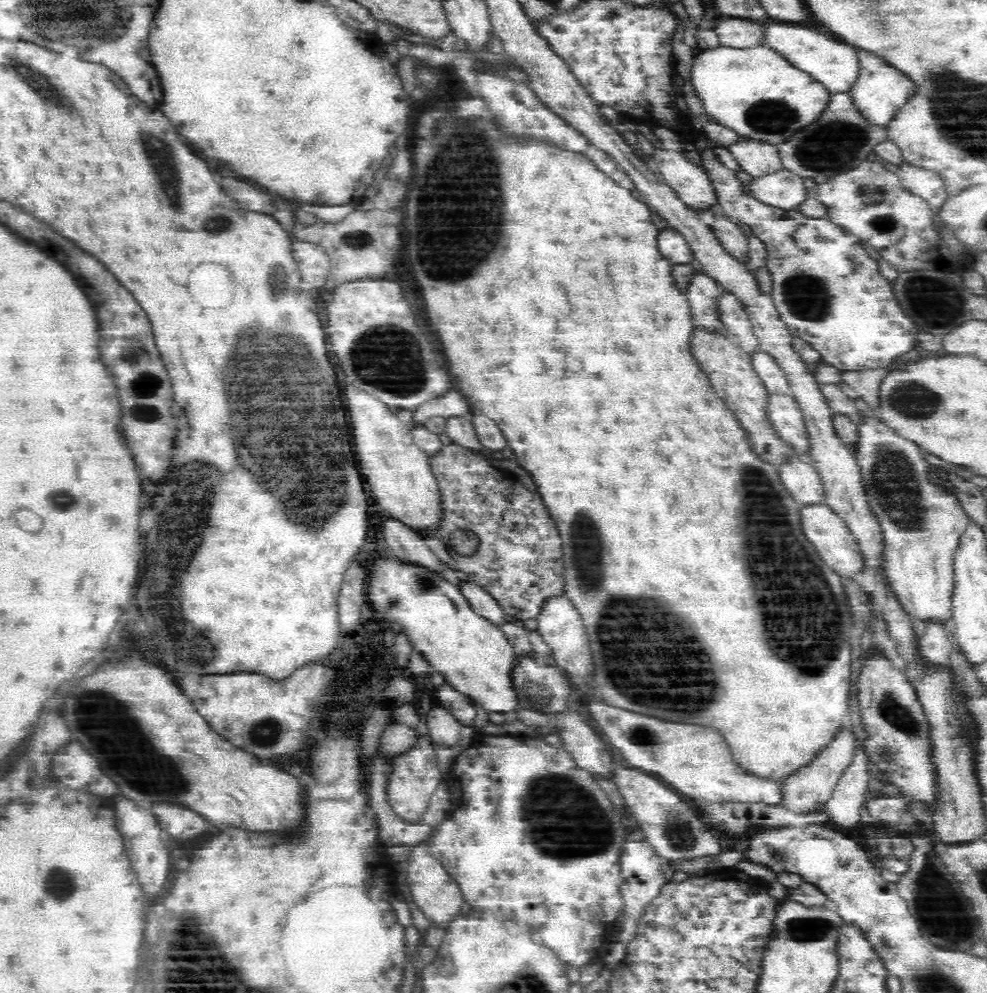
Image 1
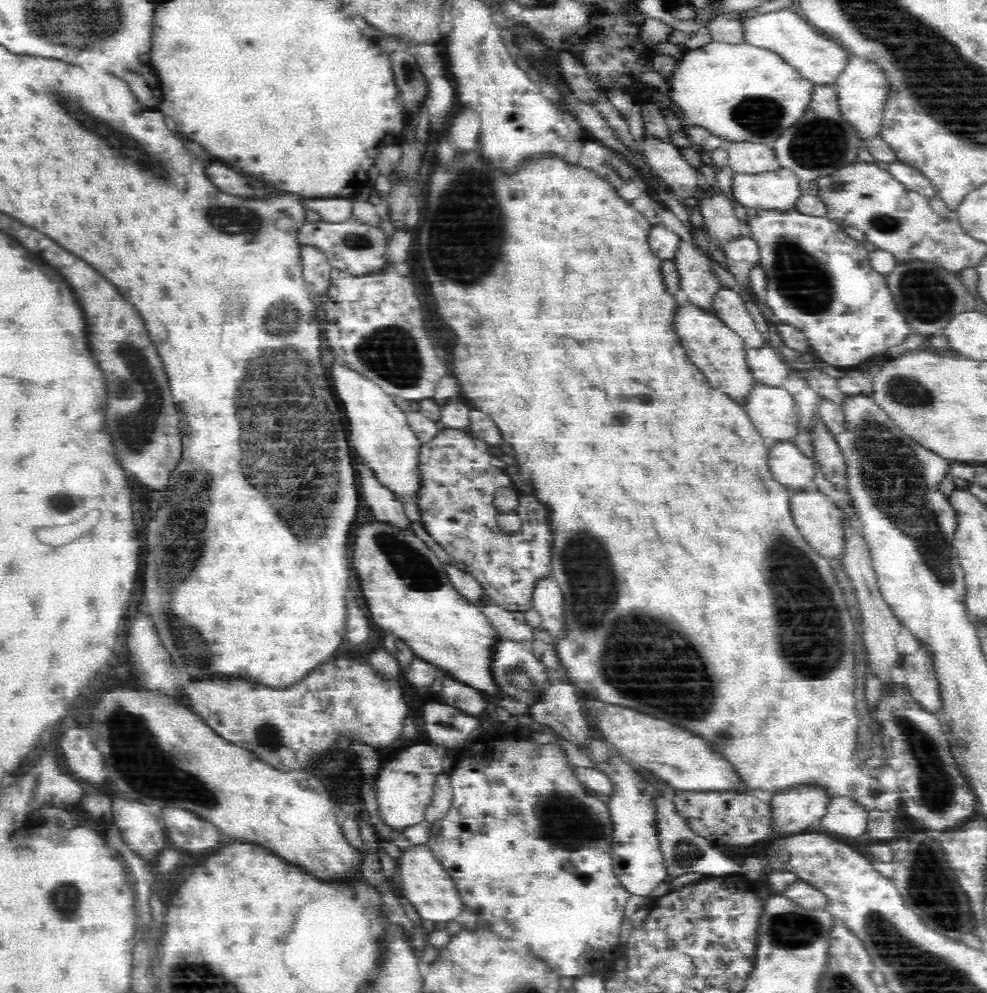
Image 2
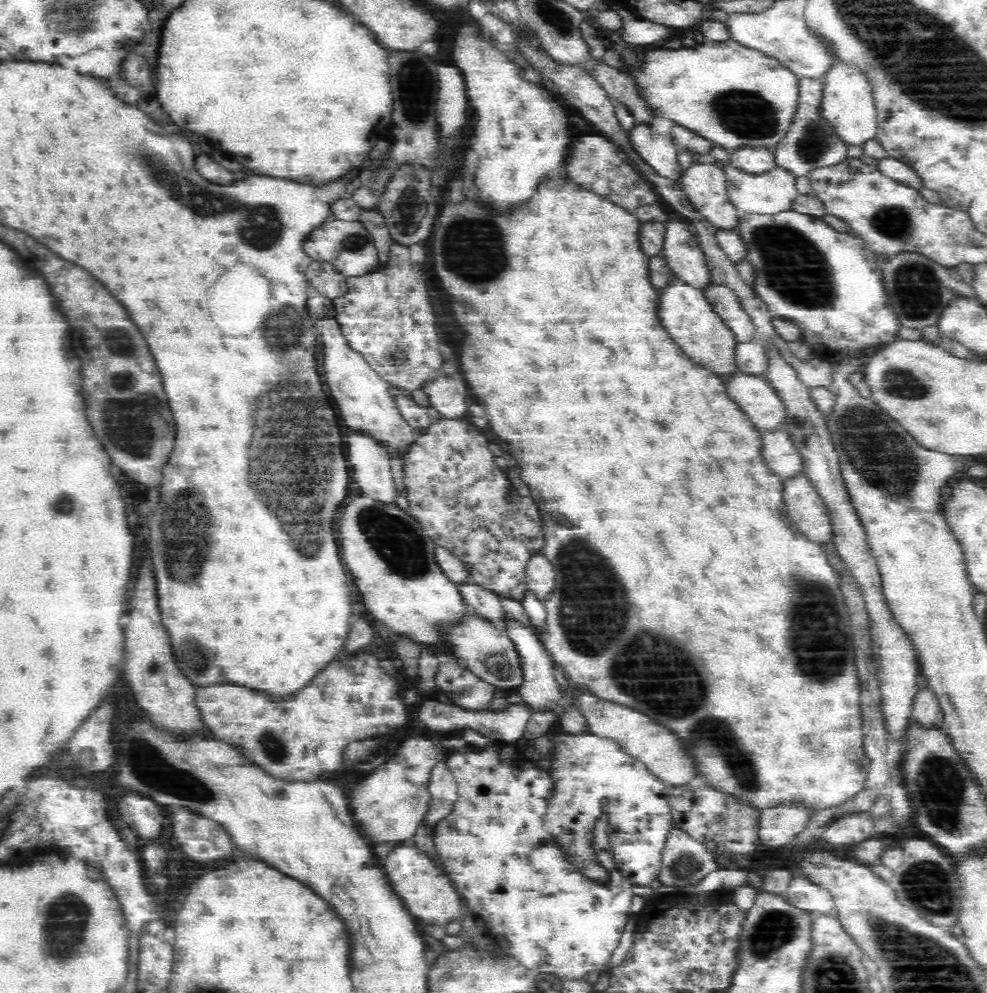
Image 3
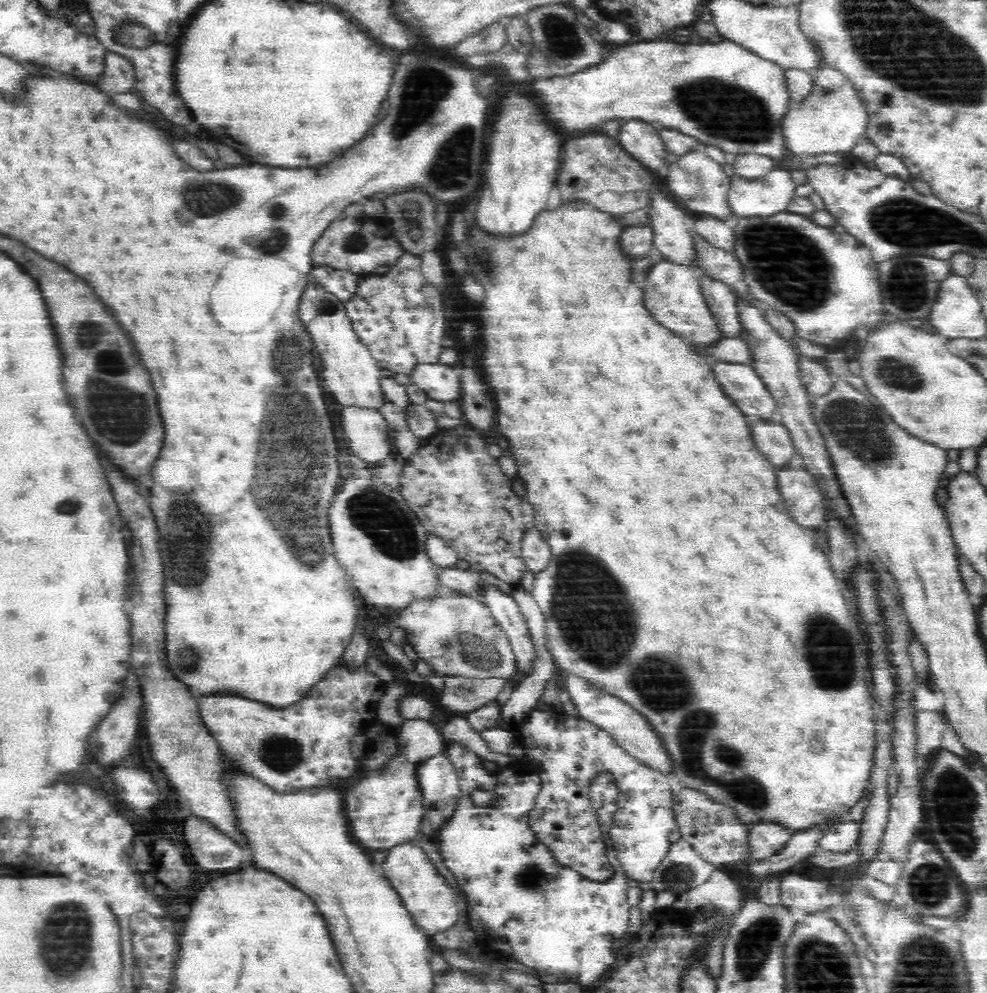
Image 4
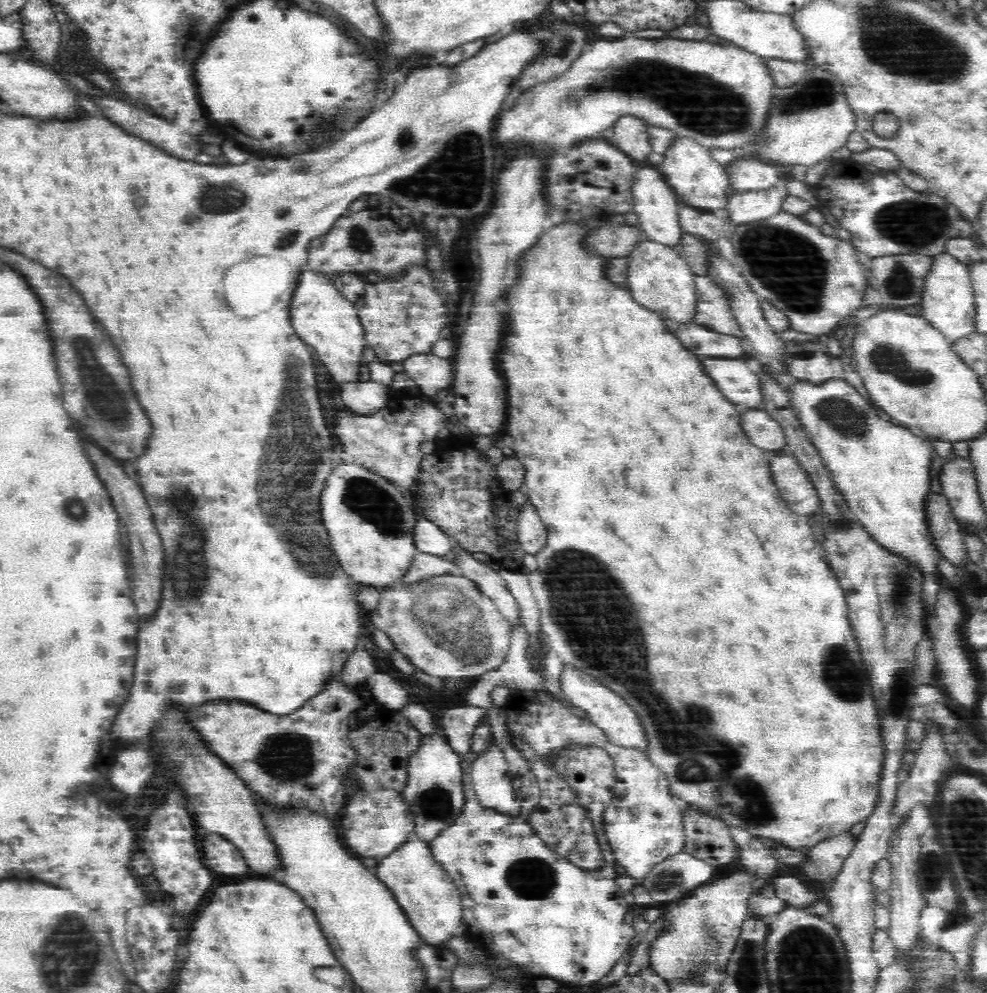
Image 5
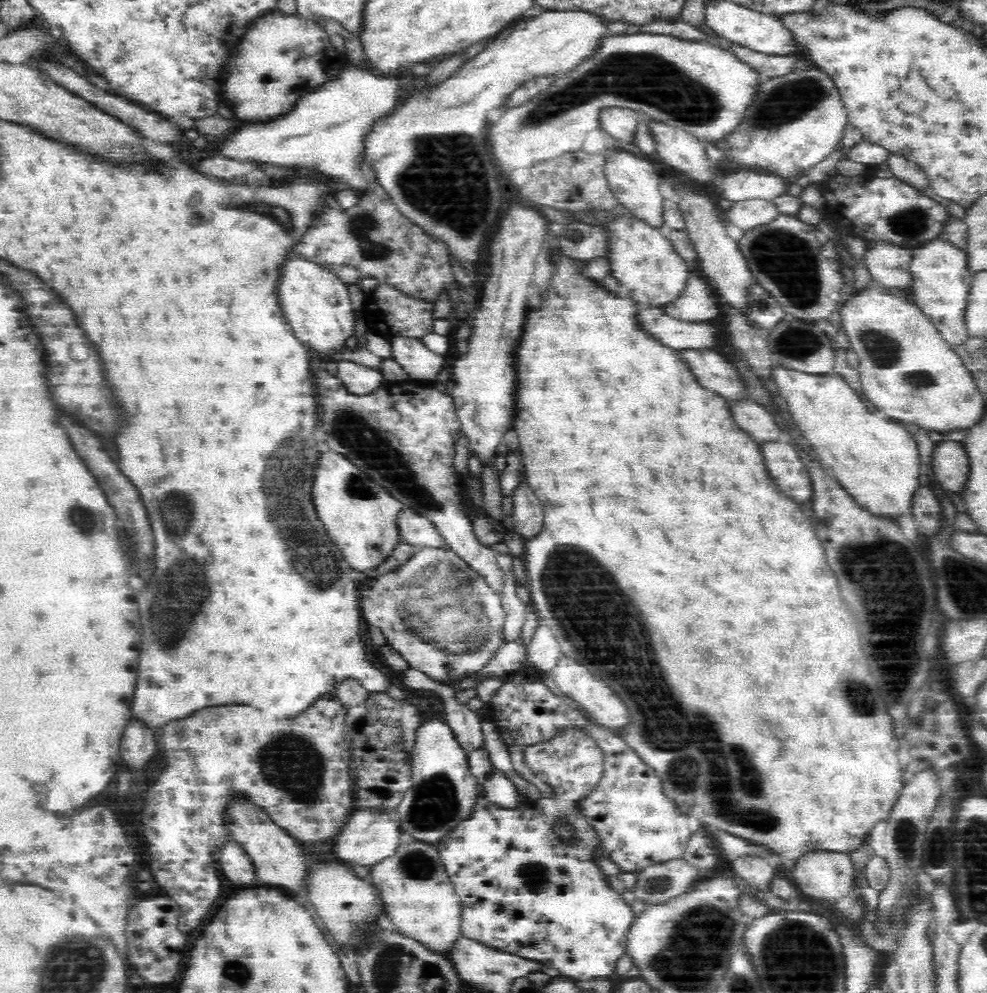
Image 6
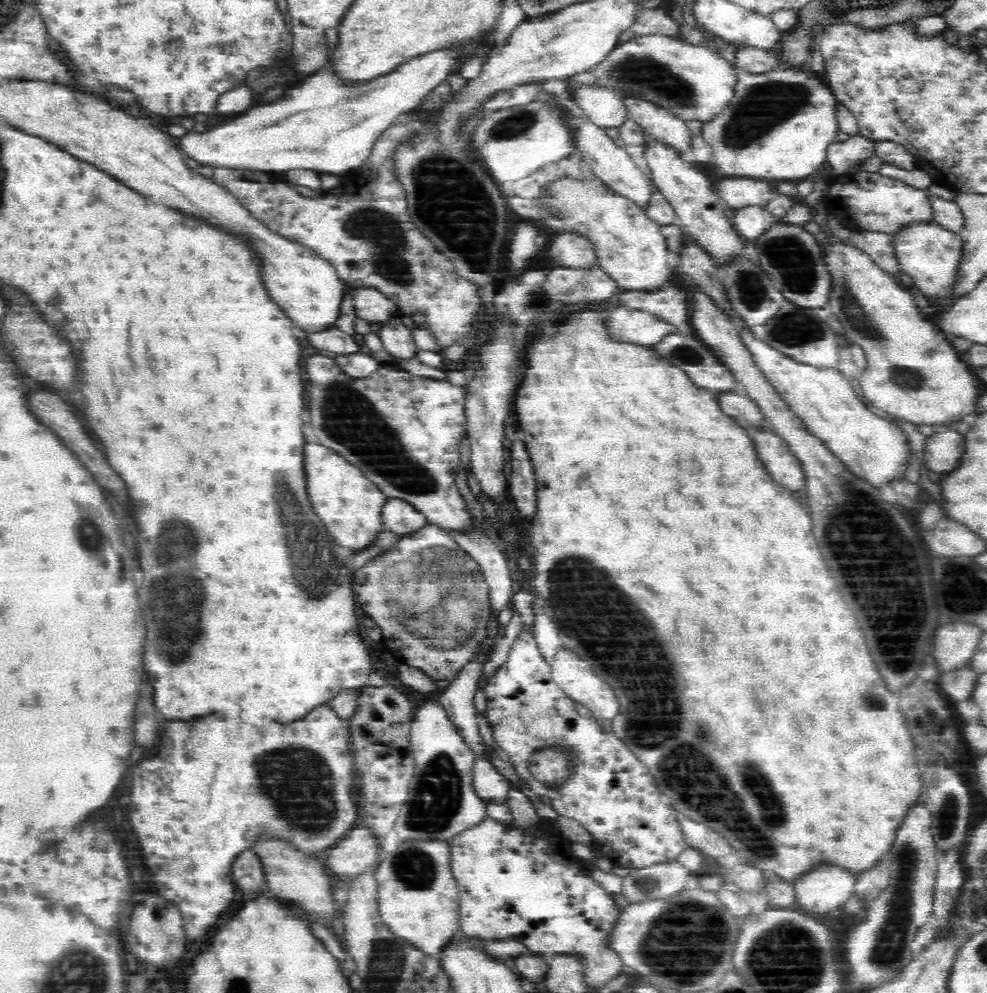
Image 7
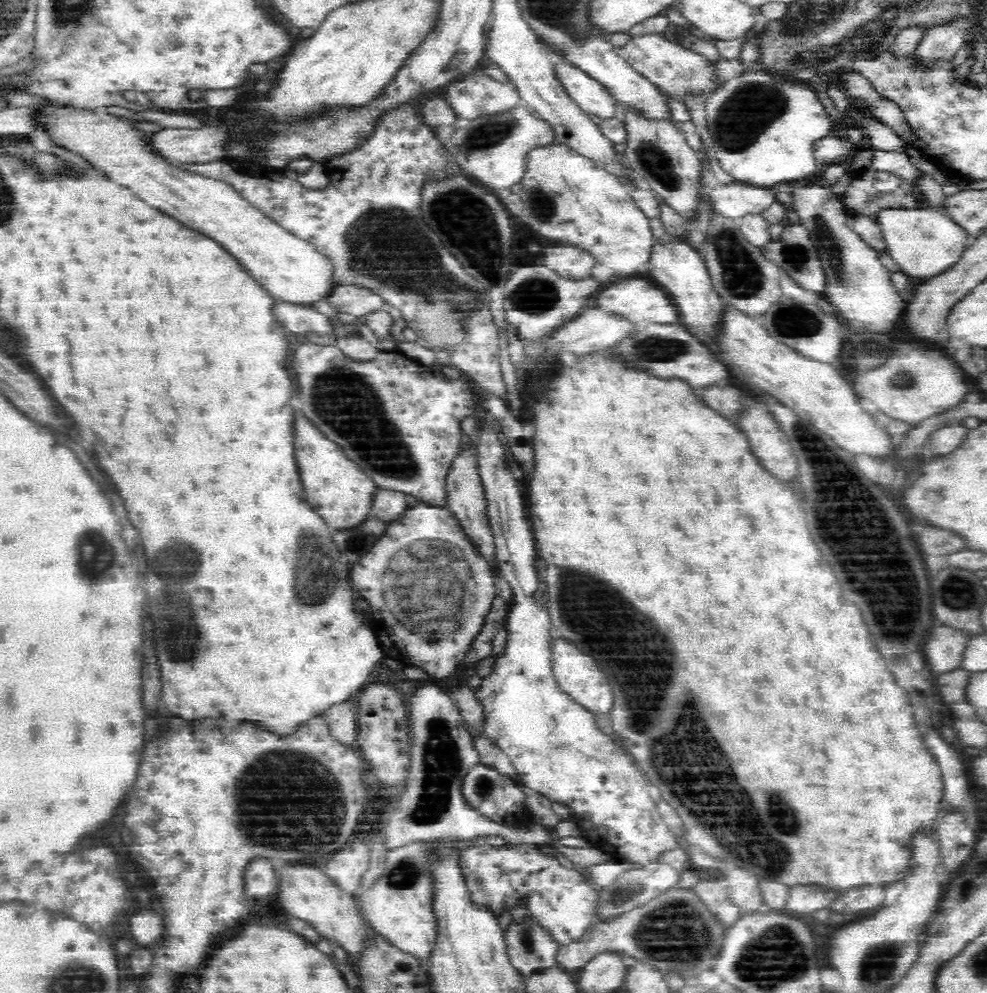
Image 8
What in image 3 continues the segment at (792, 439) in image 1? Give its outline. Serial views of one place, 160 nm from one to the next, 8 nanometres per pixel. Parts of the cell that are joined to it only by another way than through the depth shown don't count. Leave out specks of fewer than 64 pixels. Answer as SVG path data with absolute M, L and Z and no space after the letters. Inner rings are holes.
M740 372L733 379L730 379L726 385L730 398L741 406L741 409L750 417L761 434L782 431L781 424L787 417L786 403L771 382L768 382L766 378Z

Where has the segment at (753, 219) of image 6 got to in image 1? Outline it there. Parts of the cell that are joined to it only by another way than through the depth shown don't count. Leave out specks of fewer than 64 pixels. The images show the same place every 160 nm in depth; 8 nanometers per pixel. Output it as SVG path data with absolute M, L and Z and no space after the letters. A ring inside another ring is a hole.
M784 168L755 177L748 187L758 200L781 209L797 210L811 196L811 191L804 186L804 179Z

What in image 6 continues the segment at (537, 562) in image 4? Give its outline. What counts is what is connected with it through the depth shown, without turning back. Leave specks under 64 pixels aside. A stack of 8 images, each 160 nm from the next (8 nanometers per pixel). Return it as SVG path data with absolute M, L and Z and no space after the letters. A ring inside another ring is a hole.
M522 484L513 494L512 524L524 542L536 538L544 528L544 513L533 491Z

